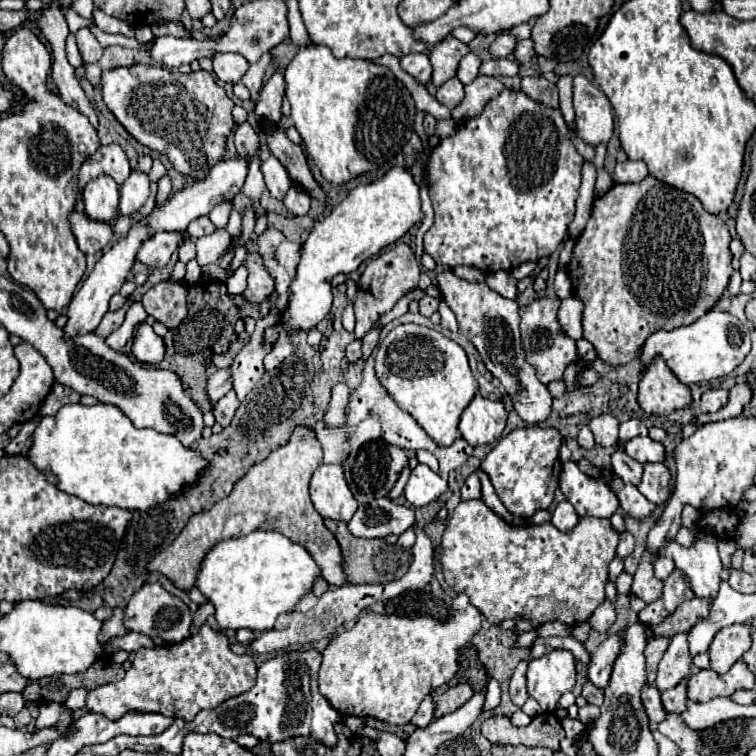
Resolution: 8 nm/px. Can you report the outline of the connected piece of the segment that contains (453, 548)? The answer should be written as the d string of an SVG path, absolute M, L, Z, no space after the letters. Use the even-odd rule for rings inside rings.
M468 500L458 504L444 530L440 562L448 586L456 592L466 594L492 624L522 616L532 620L534 626L540 626L548 620L560 620L568 626L576 626L586 622L592 612L604 602L608 564L616 556L616 546L618 532L612 528L610 520L586 516L580 518L572 532L560 532L550 522L514 526L494 514L482 500Z

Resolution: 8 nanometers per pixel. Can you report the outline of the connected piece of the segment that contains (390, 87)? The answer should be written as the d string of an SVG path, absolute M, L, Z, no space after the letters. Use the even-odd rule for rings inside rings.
M304 46L292 58L286 68L286 98L292 104L292 122L304 140L304 148L314 164L320 168L322 176L332 184L348 182L350 178L370 172L378 166L390 162L402 152L402 146L410 140L414 130L414 100L396 76L380 64L368 60L334 58L326 46Z

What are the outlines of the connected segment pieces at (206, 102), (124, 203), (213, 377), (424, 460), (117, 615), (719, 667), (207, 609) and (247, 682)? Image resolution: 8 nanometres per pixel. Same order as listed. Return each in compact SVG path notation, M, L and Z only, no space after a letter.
M132 64L132 66L120 66L120 68L110 68L102 72L100 88L102 88L104 104L112 110L118 122L140 144L168 156L178 172L192 174L194 178L204 178L208 170L224 156L226 138L234 126L234 120L230 114L234 108L234 102L228 100L224 88L220 88L208 72L200 70L200 72L180 74L180 72L170 72L164 66Z
M132 172L126 182L120 188L120 204L118 204L118 216L128 216L140 210L140 206L148 198L148 176L142 172Z
M214 370L206 382L206 394L210 398L210 404L216 404L224 394L230 392L230 388L232 388L230 370Z
M419 450L416 453L416 457L419 463L425 464L430 467L434 472L439 472L439 463L436 457L427 450Z
M114 608L112 618L104 622L104 632L106 632L110 638L124 636L124 634L128 632L128 630L124 628L124 624L122 624L122 608Z
M732 624L722 628L710 644L710 666L714 672L724 674L732 668L736 660L742 658L752 646L752 626L750 624Z
M206 602L206 604L202 604L202 606L198 606L198 610L192 614L192 626L196 626L196 628L200 628L210 616L214 616L214 608L212 608L212 604L210 602Z
M204 624L196 634L178 644L138 650L132 668L122 680L88 692L86 710L104 714L106 718L122 718L122 714L128 712L142 712L186 718L186 722L190 722L200 710L212 710L224 700L248 692L254 682L256 664L252 656L234 654L228 638Z

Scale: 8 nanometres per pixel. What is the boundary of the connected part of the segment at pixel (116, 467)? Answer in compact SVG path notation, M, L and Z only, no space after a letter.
M112 404L62 406L54 416L40 416L30 440L32 446L26 458L36 466L38 472L46 476L50 484L66 494L86 500L88 504L104 504L124 510L148 510L150 506L162 504L186 484L196 482L202 468L206 468L206 460L202 460L196 450L184 448L176 436L160 434L152 428L138 430L130 418Z

